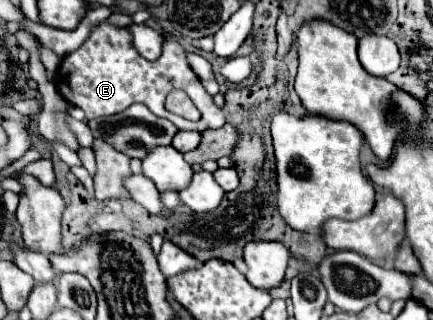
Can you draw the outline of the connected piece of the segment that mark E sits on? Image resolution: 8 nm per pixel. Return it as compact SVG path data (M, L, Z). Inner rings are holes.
M108 23L94 27L84 45L64 57L54 83L68 103L80 107L86 113L86 119L116 115L128 109L132 103L144 103L154 115L172 121L180 131L218 129L226 123L222 111L214 103L214 97L206 93L202 81L192 71L186 47L182 47L178 41L164 39L162 55L156 61L148 61L132 47L132 37L126 29L112 27ZM172 89L182 89L188 93L188 97L202 113L200 121L188 121L164 107L164 101Z

